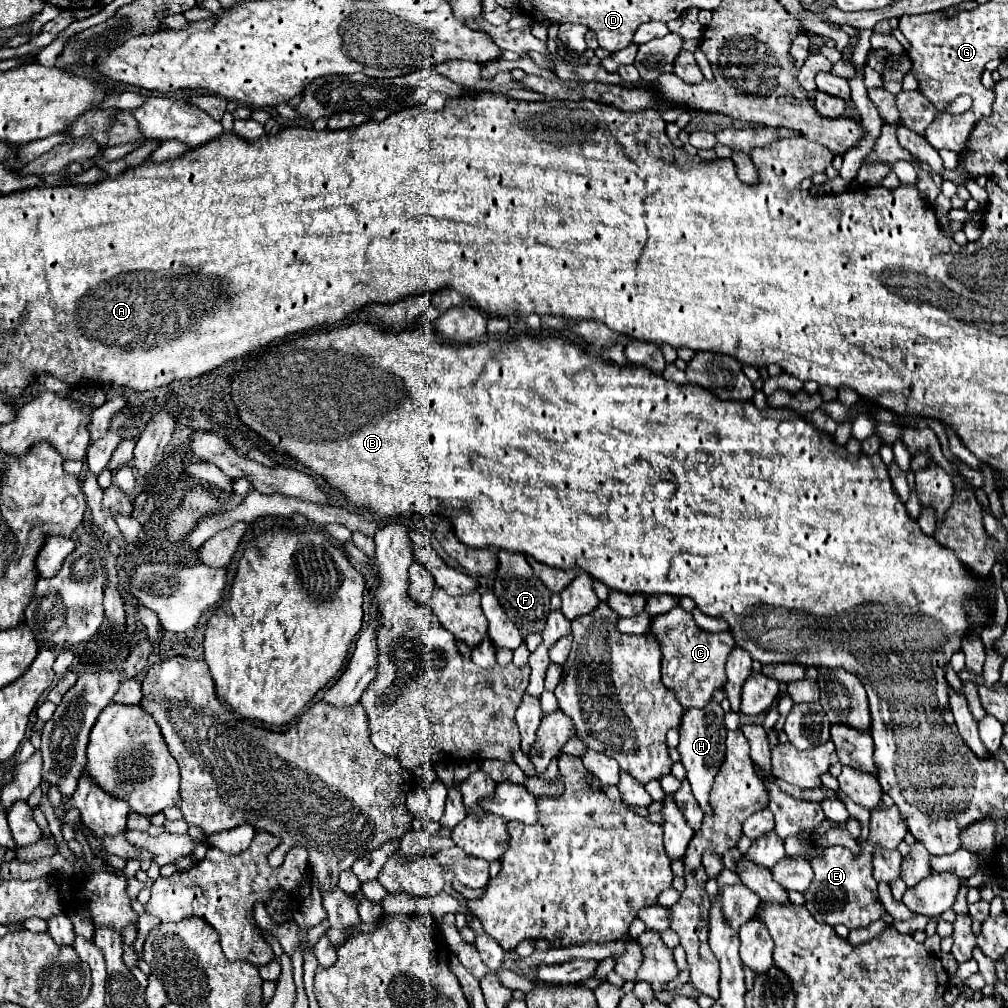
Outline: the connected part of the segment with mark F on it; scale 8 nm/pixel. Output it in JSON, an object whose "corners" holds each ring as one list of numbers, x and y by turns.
{"corners":[[504,549,498,551,498,569,496,569,496,581,494,581,494,593,504,607,506,615,516,623,520,633,526,637,530,633,540,633,544,629,546,617,550,613,550,595,548,589,544,589,544,583,536,579,532,573,530,563,522,553,508,553]]}

